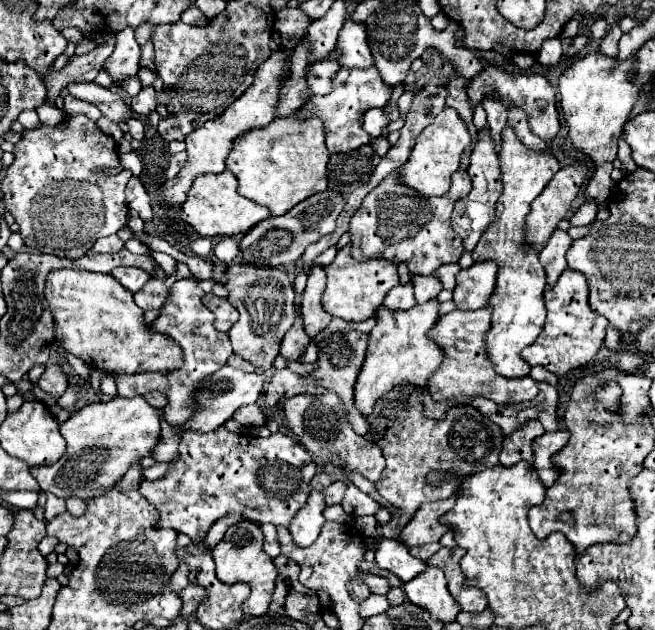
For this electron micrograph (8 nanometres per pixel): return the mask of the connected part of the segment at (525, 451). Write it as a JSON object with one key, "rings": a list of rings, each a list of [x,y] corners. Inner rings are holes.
{"rings":[[[528,421],[514,435],[506,435],[500,451],[500,465],[514,465],[518,461],[532,463],[532,441],[544,433],[544,427],[538,421]]]}

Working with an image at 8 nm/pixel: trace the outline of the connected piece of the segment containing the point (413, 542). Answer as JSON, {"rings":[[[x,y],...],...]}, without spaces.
{"rings":[[[454,497],[448,501],[434,501],[422,503],[420,509],[414,513],[410,523],[402,529],[400,541],[408,547],[420,547],[426,543],[436,543],[448,531],[448,527],[440,525],[438,519],[454,505]]]}

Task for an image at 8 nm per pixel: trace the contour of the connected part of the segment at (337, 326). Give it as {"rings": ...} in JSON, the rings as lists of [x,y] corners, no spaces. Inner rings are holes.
{"rings":[[[334,317],[324,331],[320,331],[316,337],[312,337],[312,341],[318,345],[318,361],[316,361],[318,367],[312,373],[308,373],[308,379],[316,379],[316,383],[320,383],[324,389],[336,391],[342,397],[342,401],[348,409],[348,419],[358,435],[370,433],[373,436],[383,437],[385,432],[378,432],[368,425],[364,415],[360,415],[360,411],[356,411],[356,407],[352,403],[354,385],[356,385],[358,373],[360,373],[360,363],[364,363],[364,355],[366,355],[366,347],[368,347],[368,333],[356,331],[350,321]]]}

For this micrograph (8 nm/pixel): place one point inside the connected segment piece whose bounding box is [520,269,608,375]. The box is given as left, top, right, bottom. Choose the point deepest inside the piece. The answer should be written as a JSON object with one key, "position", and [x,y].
{"position":[573,333]}

